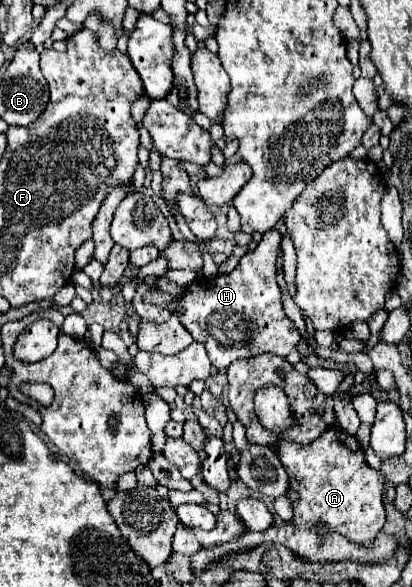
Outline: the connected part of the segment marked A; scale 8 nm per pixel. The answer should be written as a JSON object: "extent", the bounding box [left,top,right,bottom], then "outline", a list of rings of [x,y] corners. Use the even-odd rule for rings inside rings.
{"extent":[274,427,386,545],"outline":[[[330,427],[308,445],[280,441],[274,453],[288,471],[288,489],[298,493],[292,519],[298,529],[310,531],[316,521],[324,521],[332,533],[340,533],[358,545],[370,545],[374,541],[386,521],[382,505],[384,475],[366,465],[364,451],[356,437],[338,427]]]}

